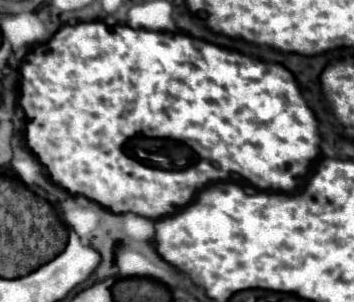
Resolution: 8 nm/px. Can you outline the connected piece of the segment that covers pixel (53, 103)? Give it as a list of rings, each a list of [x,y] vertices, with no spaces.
[[[103,21],[80,22],[74,26],[62,26],[48,42],[36,46],[24,60],[20,70],[20,96],[18,106],[24,110],[26,122],[26,144],[42,162],[52,184],[62,186],[70,194],[86,196],[100,206],[108,208],[114,214],[132,212],[138,216],[146,216],[150,220],[158,220],[160,216],[170,216],[184,208],[198,188],[204,188],[208,182],[222,180],[224,174],[240,174],[248,182],[252,182],[260,190],[270,192],[294,192],[308,180],[310,166],[318,160],[320,154],[320,134],[318,120],[314,112],[306,106],[306,100],[300,94],[300,88],[294,76],[280,64],[268,64],[260,60],[252,60],[234,50],[218,48],[204,40],[192,38],[188,34],[178,32],[146,32],[134,30],[120,24],[108,26]]]

